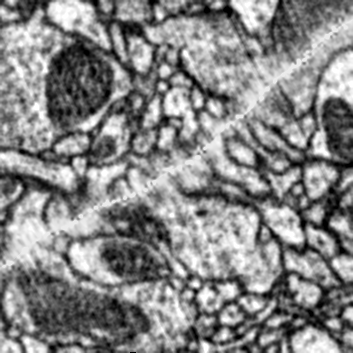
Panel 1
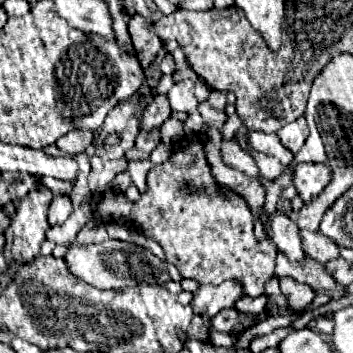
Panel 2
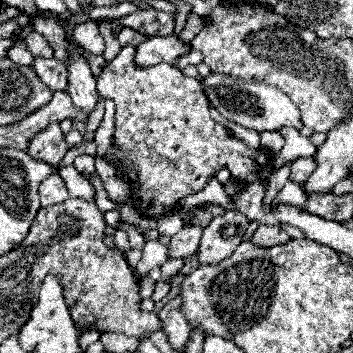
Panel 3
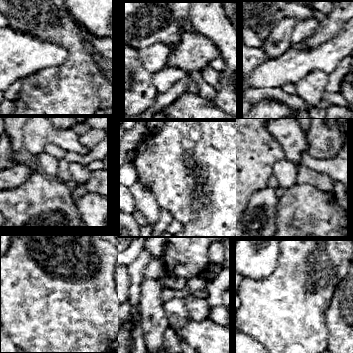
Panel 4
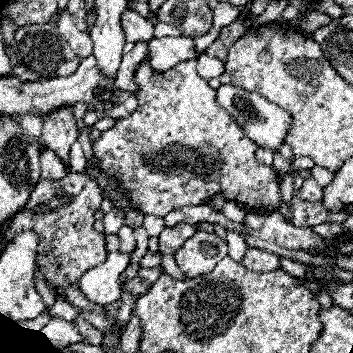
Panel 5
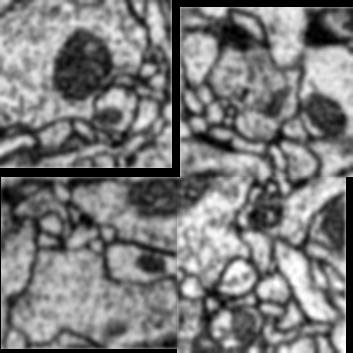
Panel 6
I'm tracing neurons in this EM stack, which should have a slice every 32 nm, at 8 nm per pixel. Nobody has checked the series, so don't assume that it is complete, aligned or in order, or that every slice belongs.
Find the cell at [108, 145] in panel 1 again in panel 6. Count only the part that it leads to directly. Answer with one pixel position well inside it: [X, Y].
[115, 111]

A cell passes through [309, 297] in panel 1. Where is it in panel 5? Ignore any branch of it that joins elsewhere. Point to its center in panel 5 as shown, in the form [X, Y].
[135, 27]

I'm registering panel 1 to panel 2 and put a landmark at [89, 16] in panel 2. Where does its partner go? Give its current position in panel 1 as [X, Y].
[83, 20]

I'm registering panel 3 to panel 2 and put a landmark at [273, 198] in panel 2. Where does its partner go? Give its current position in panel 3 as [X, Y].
[88, 133]

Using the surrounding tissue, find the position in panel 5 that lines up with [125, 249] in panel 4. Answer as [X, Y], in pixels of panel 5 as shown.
[228, 242]

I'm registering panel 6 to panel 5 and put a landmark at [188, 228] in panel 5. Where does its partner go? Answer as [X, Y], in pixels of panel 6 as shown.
[137, 127]

